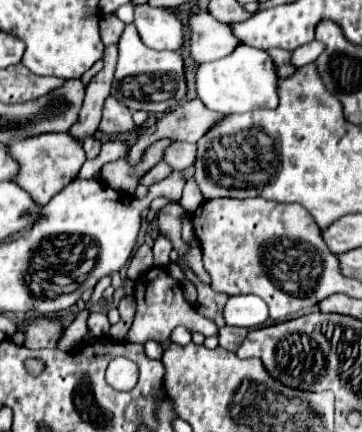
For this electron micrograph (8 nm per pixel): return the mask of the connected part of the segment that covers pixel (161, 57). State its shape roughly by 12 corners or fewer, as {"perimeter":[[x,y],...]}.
{"perimeter":[[118,42],[112,96],[132,112],[168,112],[186,98],[180,52]]}

